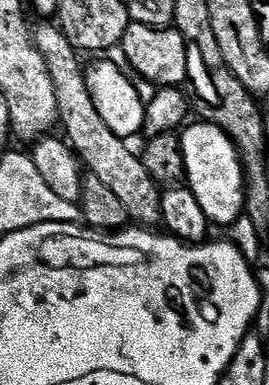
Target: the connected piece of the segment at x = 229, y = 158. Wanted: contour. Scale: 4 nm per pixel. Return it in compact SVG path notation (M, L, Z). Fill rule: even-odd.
M196 121L193 127L185 126L180 135L180 144L184 154L186 186L194 193L194 197L198 197L198 205L202 205L202 213L206 213L209 224L229 225L235 222L244 211L244 166L240 163L240 154L236 152L236 146L222 129L203 121Z

